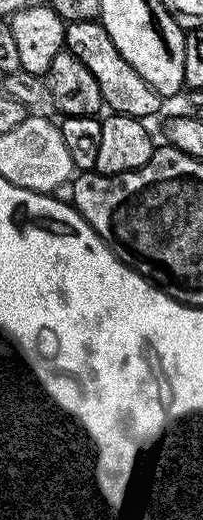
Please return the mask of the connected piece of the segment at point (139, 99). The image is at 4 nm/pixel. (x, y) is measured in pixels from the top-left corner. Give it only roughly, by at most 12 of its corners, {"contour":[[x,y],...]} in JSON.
{"contour":[[91,19],[67,24],[64,47],[90,69],[109,112],[142,120],[162,96]]}

